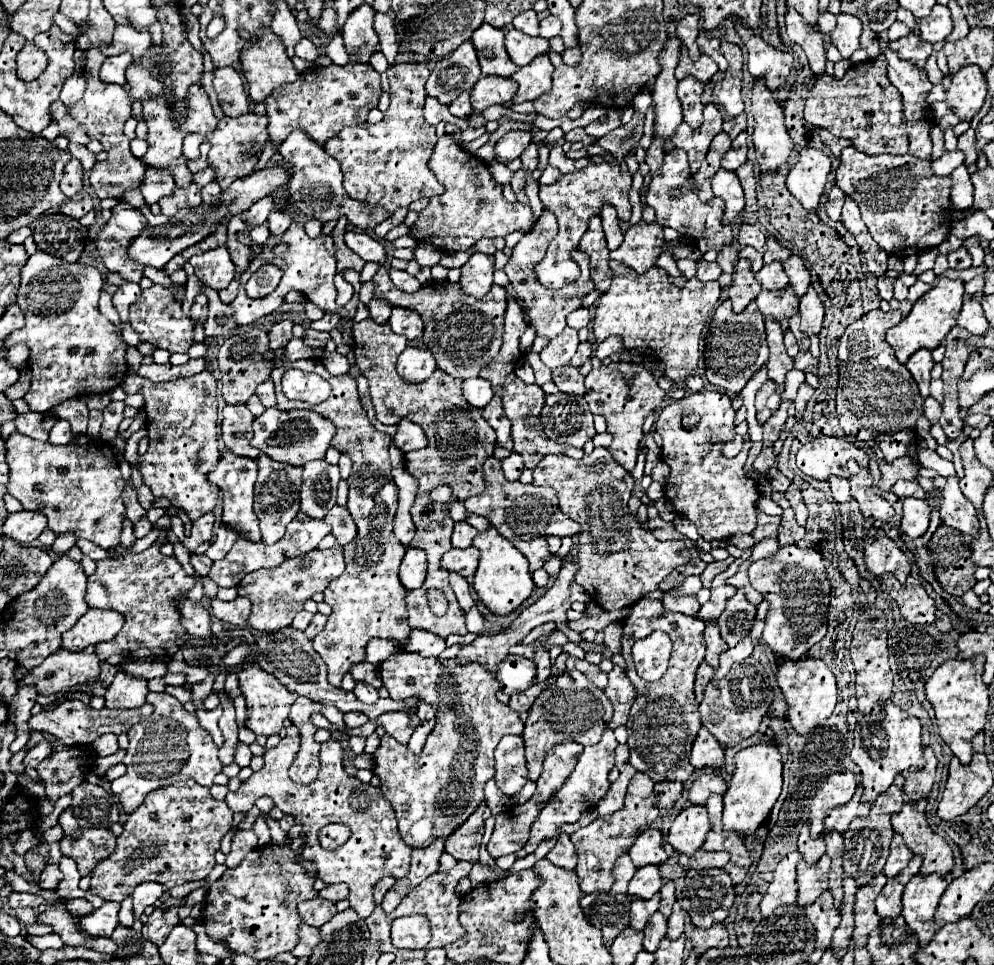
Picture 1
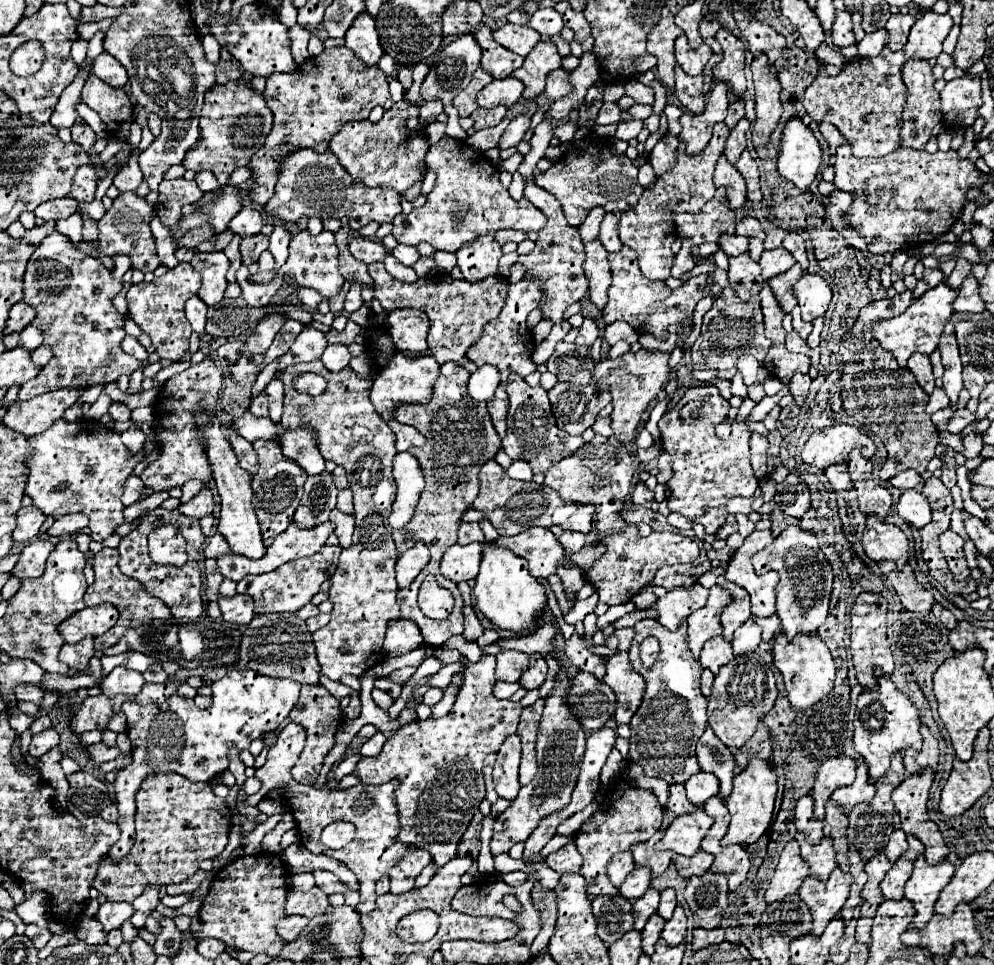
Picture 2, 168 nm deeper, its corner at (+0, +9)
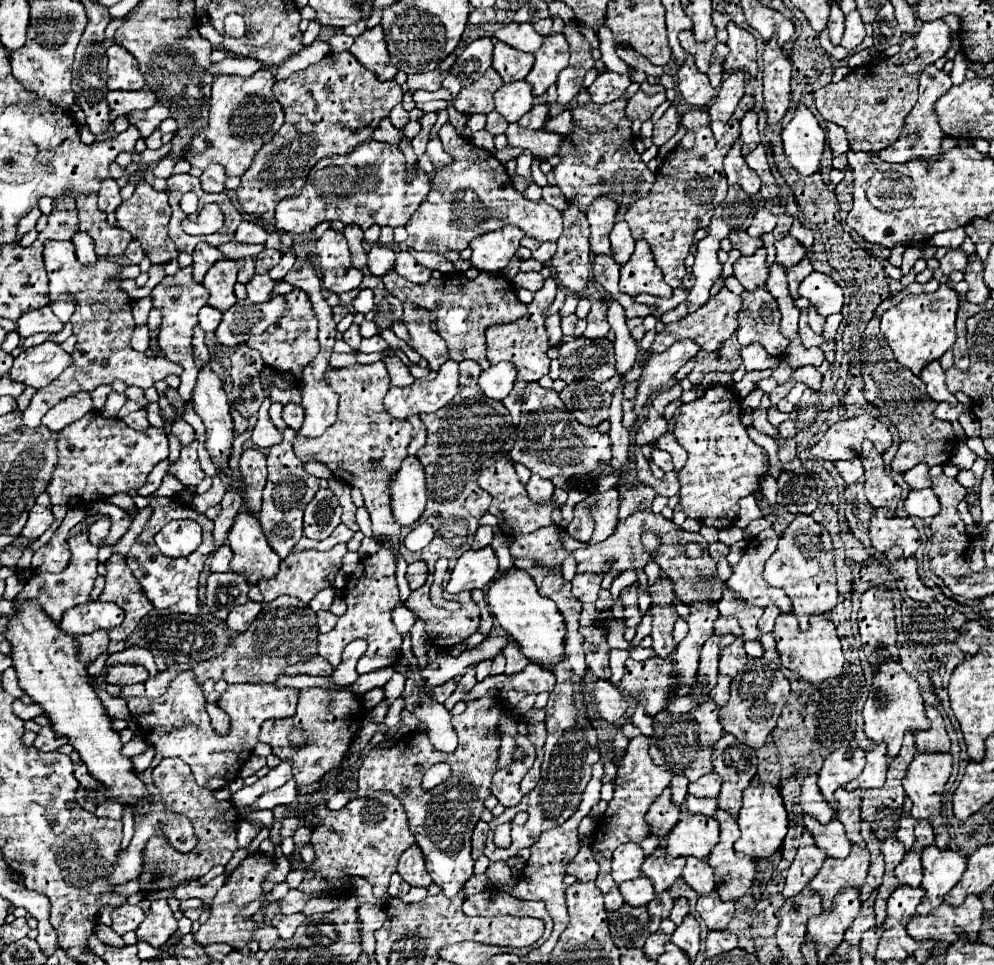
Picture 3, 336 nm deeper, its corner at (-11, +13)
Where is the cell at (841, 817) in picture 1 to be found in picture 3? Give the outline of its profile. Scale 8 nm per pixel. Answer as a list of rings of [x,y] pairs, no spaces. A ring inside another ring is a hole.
[[[876,743],[868,753],[866,753],[866,767],[862,773],[852,779],[846,789],[872,789],[872,787],[882,787],[886,781],[886,767],[888,767],[888,757],[886,757],[886,745]]]

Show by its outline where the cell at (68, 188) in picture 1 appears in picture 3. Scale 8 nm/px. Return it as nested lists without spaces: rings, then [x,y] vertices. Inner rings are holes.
[[[114,179],[102,181],[102,189],[98,193],[98,209],[104,213],[110,213],[110,211],[116,211],[120,203],[122,203],[122,197],[120,197],[120,187],[116,185],[116,181]]]

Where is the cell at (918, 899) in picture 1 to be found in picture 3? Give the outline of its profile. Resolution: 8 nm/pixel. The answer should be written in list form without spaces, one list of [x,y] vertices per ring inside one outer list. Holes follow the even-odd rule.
[[[928,845],[922,851],[922,869],[922,889],[926,895],[922,897],[916,911],[918,915],[928,915],[932,909],[942,905],[944,895],[966,871],[966,857],[952,849],[938,849],[936,845]]]

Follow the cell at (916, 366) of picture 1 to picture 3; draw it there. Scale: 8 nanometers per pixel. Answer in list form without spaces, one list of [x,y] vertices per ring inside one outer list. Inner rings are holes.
[[[938,361],[930,363],[930,365],[922,371],[920,379],[926,383],[926,389],[928,389],[928,397],[930,397],[930,399],[934,399],[934,401],[938,401],[938,403],[940,403],[940,401],[946,401],[946,403],[950,403],[952,406],[958,403],[956,397],[946,389],[944,369],[940,367]]]

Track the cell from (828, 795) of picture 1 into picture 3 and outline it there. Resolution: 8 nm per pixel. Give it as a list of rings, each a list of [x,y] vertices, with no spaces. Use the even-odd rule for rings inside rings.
[[[840,747],[824,759],[824,765],[818,773],[818,787],[834,809],[838,805],[834,801],[834,791],[862,773],[866,763],[864,757],[866,753],[860,747]]]

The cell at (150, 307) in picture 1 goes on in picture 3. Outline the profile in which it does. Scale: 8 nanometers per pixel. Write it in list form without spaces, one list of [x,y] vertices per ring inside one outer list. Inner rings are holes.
[[[192,267],[176,271],[172,277],[164,277],[160,285],[154,287],[152,291],[152,303],[162,311],[162,325],[160,325],[160,347],[166,351],[166,359],[178,363],[184,373],[180,377],[182,385],[178,389],[180,397],[184,401],[190,401],[198,369],[194,365],[194,355],[192,355],[192,329],[198,325],[198,311],[208,305],[208,291],[204,291],[202,285],[194,283],[192,279]]]

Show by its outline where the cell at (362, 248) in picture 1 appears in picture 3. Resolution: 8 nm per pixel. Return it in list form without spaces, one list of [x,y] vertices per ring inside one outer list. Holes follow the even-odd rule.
[[[372,245],[370,253],[368,253],[368,269],[372,275],[376,277],[384,277],[390,269],[392,269],[392,263],[394,263],[394,251],[390,247],[384,247],[384,245]]]

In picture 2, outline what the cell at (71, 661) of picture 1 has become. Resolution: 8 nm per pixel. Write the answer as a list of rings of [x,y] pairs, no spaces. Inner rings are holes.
[[[85,637],[83,641],[79,641],[75,645],[65,643],[59,653],[59,661],[63,661],[71,669],[83,671],[87,667],[89,659],[93,657],[93,653],[95,653],[93,651],[93,637]]]

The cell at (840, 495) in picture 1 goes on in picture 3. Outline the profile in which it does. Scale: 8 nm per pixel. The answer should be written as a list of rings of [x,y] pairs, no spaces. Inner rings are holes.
[[[858,457],[852,459],[852,461],[836,461],[834,465],[836,465],[838,473],[842,475],[842,479],[844,479],[846,483],[856,483],[856,481],[862,477],[862,473],[864,473],[862,461],[860,461]]]

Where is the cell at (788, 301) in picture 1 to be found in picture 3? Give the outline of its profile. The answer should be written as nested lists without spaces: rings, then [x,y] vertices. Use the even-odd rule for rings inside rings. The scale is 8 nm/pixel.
[[[802,259],[800,263],[796,263],[794,267],[790,267],[790,269],[786,271],[786,275],[788,275],[788,289],[790,289],[790,295],[792,295],[794,299],[798,299],[798,285],[800,285],[800,281],[806,279],[812,271],[814,271],[814,269],[812,269],[810,259]]]

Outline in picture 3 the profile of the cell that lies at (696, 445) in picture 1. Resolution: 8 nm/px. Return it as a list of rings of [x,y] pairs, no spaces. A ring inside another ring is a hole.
[[[714,385],[702,395],[702,399],[682,405],[674,425],[674,435],[688,453],[686,465],[678,473],[680,507],[688,517],[716,529],[734,525],[740,509],[738,501],[752,495],[760,483],[760,477],[766,473],[766,453],[748,437],[747,427],[740,423],[740,415],[742,405],[732,389]]]

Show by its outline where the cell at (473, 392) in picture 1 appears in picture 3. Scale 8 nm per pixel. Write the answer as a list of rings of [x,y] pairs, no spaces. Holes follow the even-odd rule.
[[[506,361],[496,363],[490,369],[482,371],[482,375],[478,379],[484,395],[490,399],[496,399],[496,401],[502,401],[512,391],[514,381],[516,381],[516,367]]]

